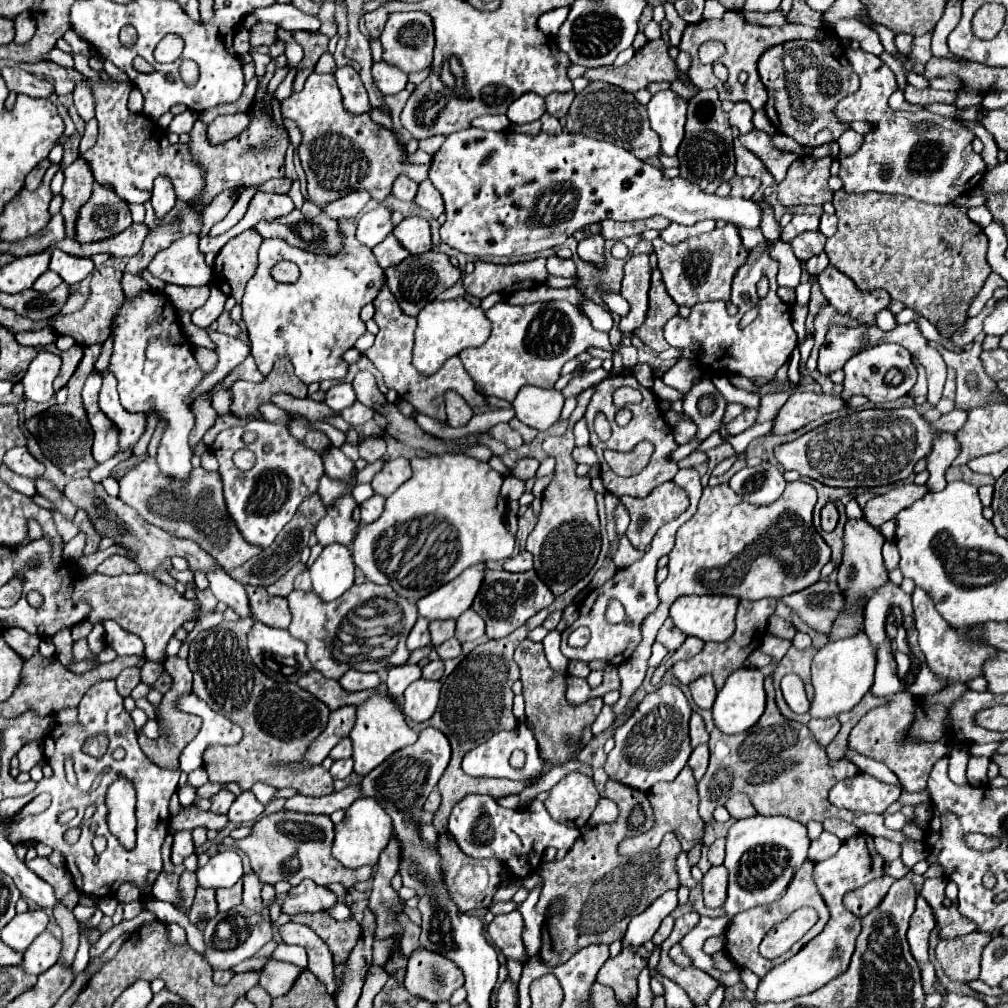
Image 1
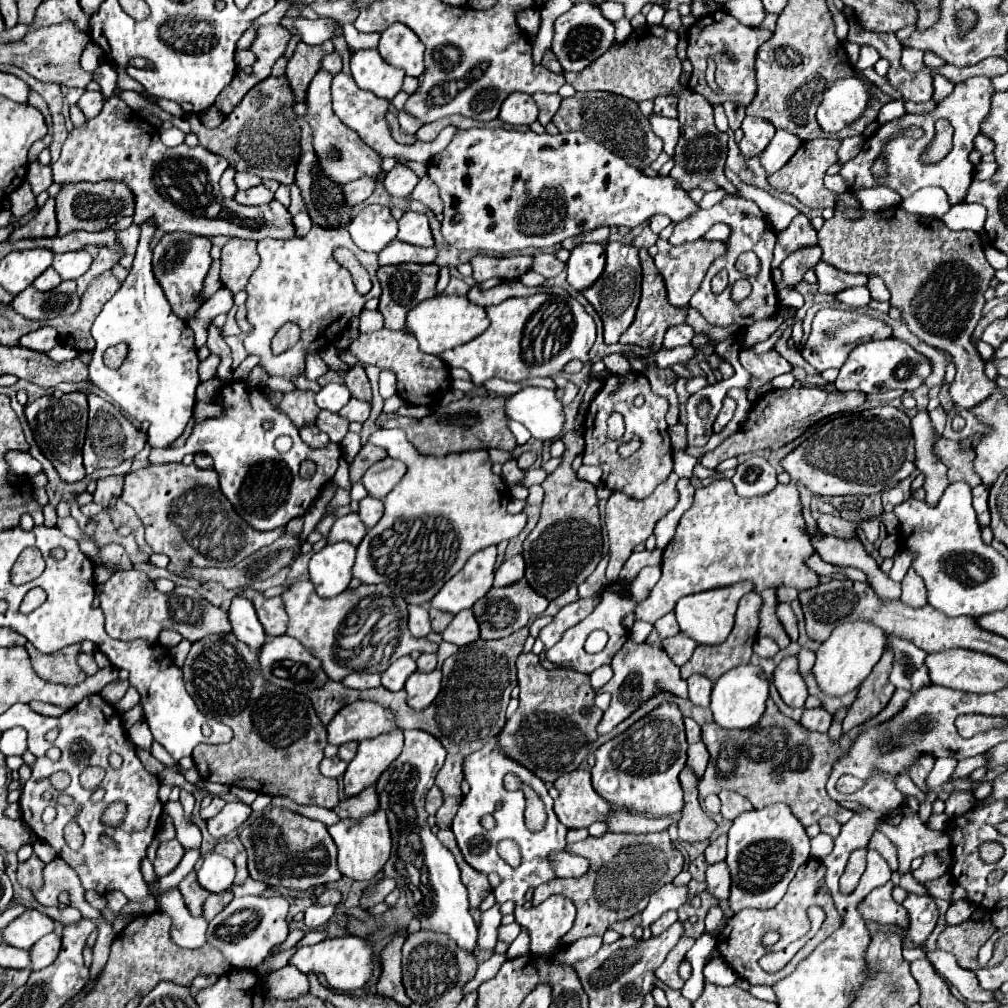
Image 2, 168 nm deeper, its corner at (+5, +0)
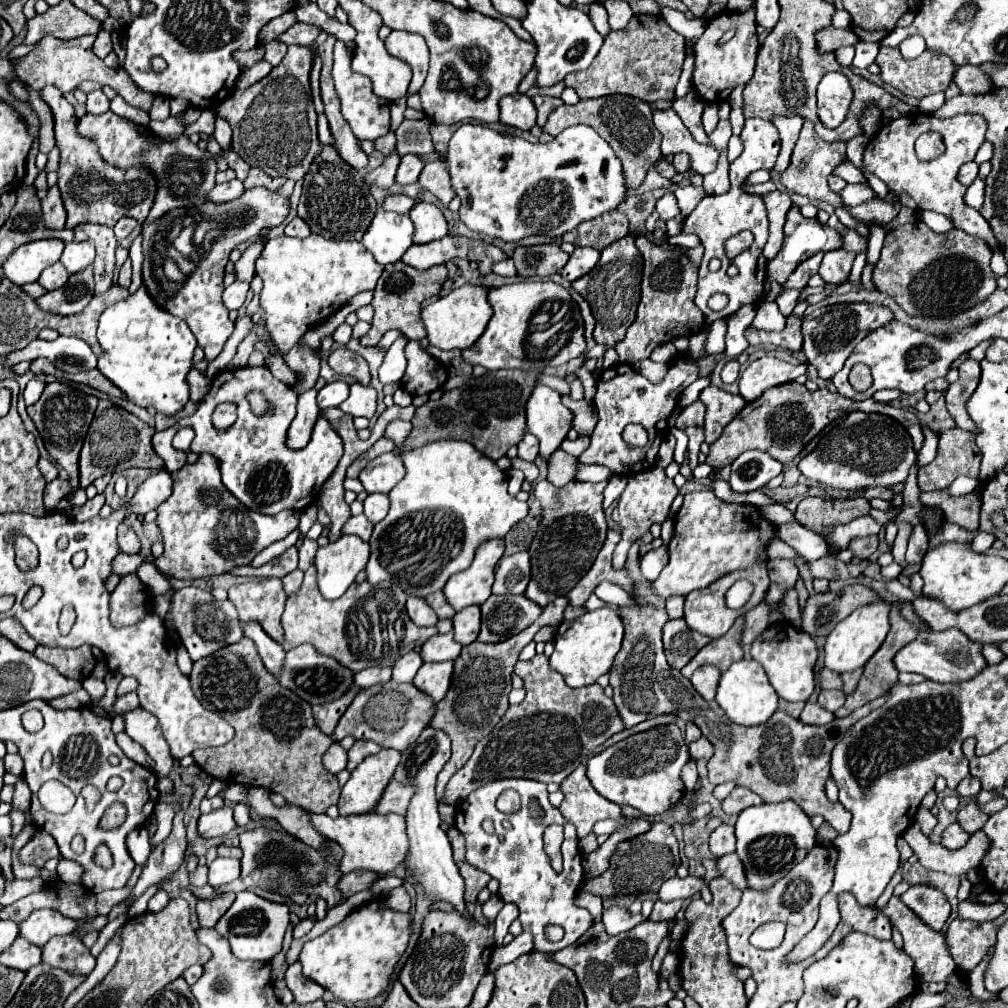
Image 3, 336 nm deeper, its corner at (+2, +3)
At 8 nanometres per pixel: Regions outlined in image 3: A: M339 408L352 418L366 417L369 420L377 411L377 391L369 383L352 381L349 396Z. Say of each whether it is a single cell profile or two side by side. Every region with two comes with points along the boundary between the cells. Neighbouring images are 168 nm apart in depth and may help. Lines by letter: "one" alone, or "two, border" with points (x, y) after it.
A: one

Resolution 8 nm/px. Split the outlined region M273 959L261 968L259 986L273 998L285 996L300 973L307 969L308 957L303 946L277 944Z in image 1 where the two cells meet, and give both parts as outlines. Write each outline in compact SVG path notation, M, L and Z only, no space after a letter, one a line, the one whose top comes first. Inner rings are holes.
M282 941L277 944L277 948L274 949L271 956L275 960L296 964L296 966L303 968L303 970L307 969L308 957L303 946L285 944L284 941Z
M271 959L261 968L259 986L273 998L285 996L300 976L303 968L281 960Z

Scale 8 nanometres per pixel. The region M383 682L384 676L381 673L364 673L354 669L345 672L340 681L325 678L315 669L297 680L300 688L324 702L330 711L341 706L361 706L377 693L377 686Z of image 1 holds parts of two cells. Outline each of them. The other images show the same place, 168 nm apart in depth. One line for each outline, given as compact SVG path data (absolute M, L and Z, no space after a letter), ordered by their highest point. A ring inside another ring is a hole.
M315 669L310 670L310 672L305 673L305 676L300 677L297 680L297 684L303 690L310 692L318 700L324 702L330 711L341 708L341 706L361 706L373 694L377 693L377 689L348 692L348 690L341 688L338 680L325 678L323 674Z
M348 670L341 676L339 684L348 692L358 692L361 690L377 689L377 686L384 682L381 673L364 673L358 670Z

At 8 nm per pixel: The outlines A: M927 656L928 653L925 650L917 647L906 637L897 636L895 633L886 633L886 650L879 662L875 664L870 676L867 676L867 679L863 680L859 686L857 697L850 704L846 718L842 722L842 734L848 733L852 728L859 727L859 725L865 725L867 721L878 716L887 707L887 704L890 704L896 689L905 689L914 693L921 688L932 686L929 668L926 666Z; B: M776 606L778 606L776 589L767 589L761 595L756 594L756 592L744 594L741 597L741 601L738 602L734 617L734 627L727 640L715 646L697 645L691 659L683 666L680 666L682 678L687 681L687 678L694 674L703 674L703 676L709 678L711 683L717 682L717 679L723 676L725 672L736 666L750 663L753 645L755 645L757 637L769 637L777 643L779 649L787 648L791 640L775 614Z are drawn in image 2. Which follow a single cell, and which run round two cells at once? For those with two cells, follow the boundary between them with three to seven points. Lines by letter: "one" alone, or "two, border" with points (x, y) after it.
A: two, border (886, 649), (892, 655), (887, 678), (895, 689)
B: two, border (761, 595), (762, 606), (759, 612), (758, 636)

